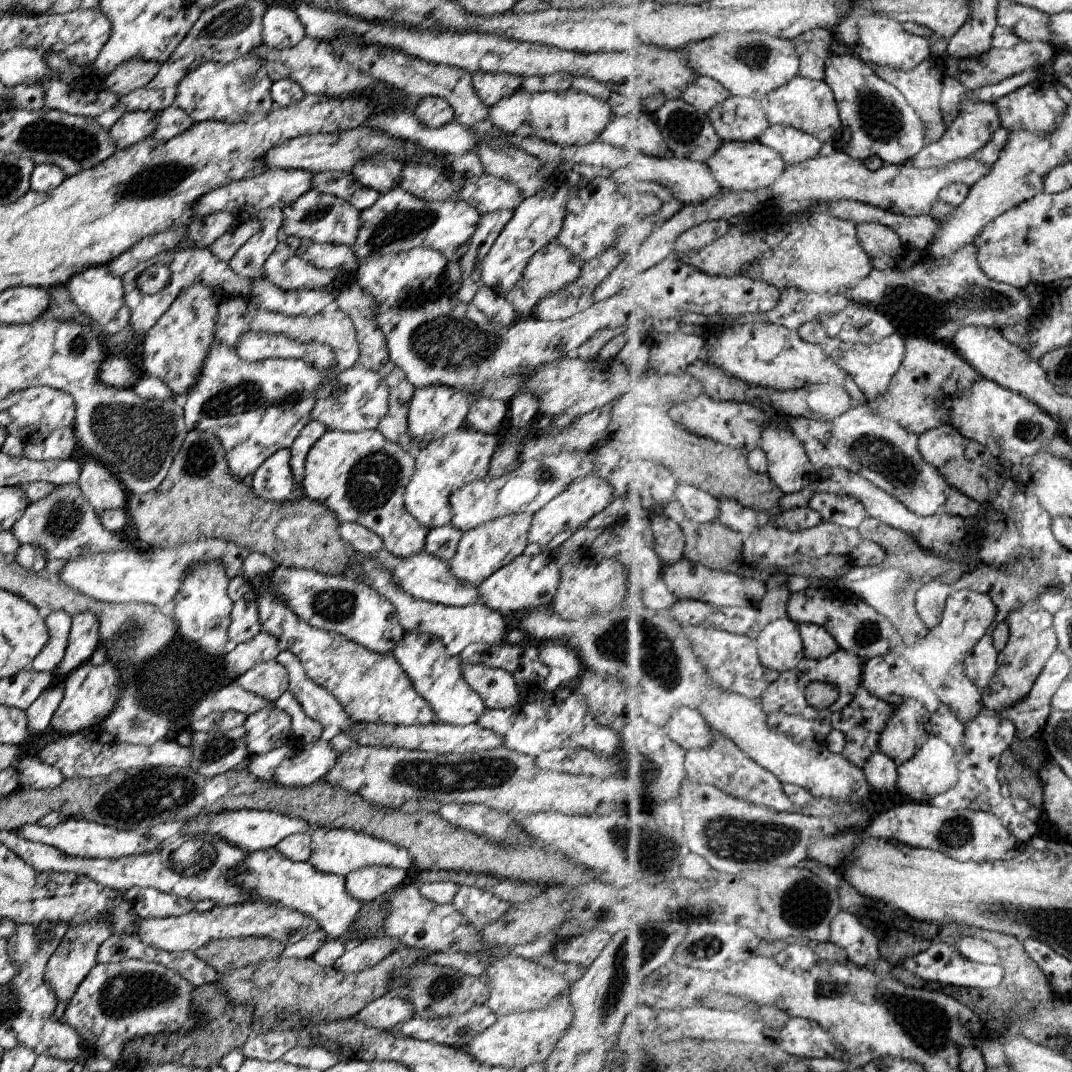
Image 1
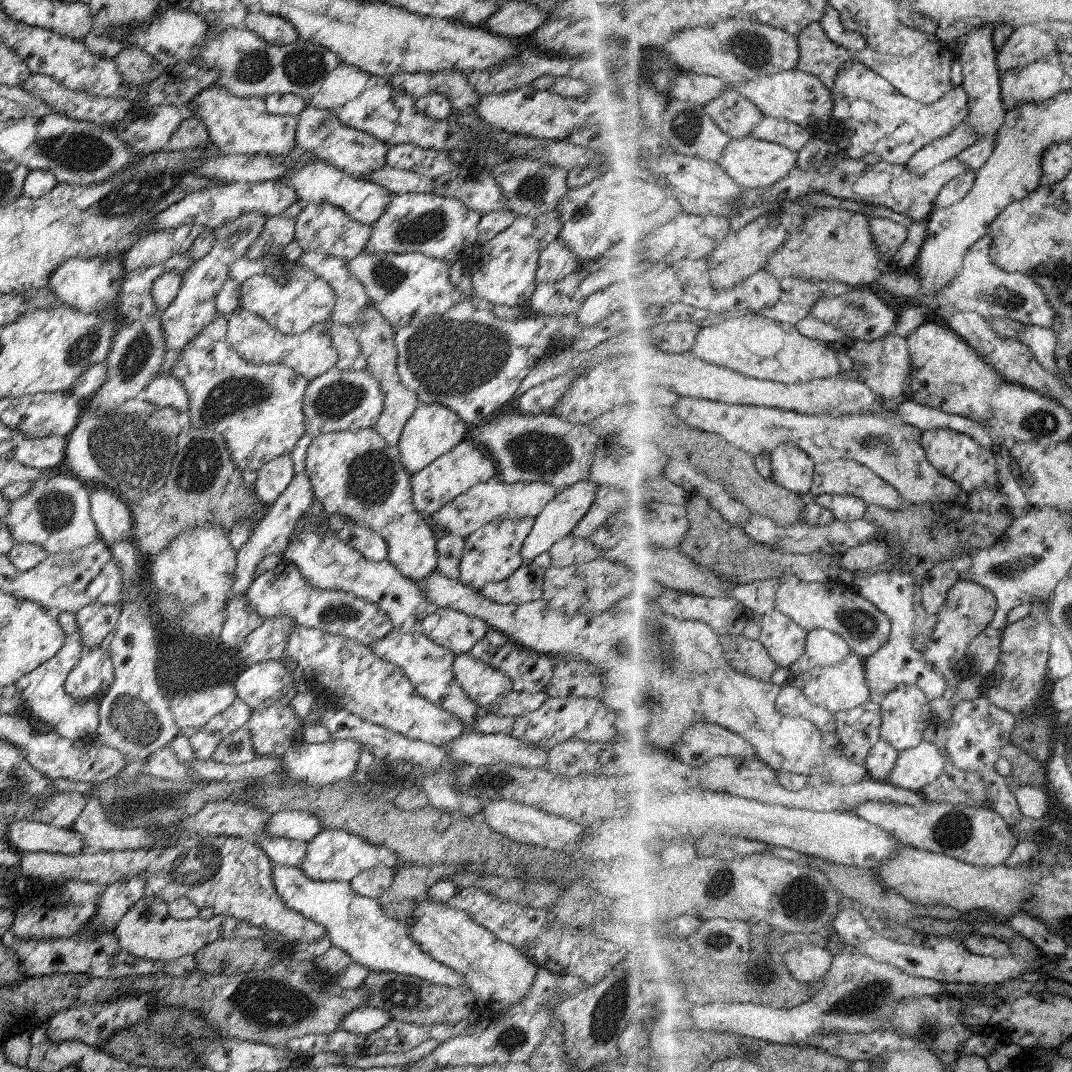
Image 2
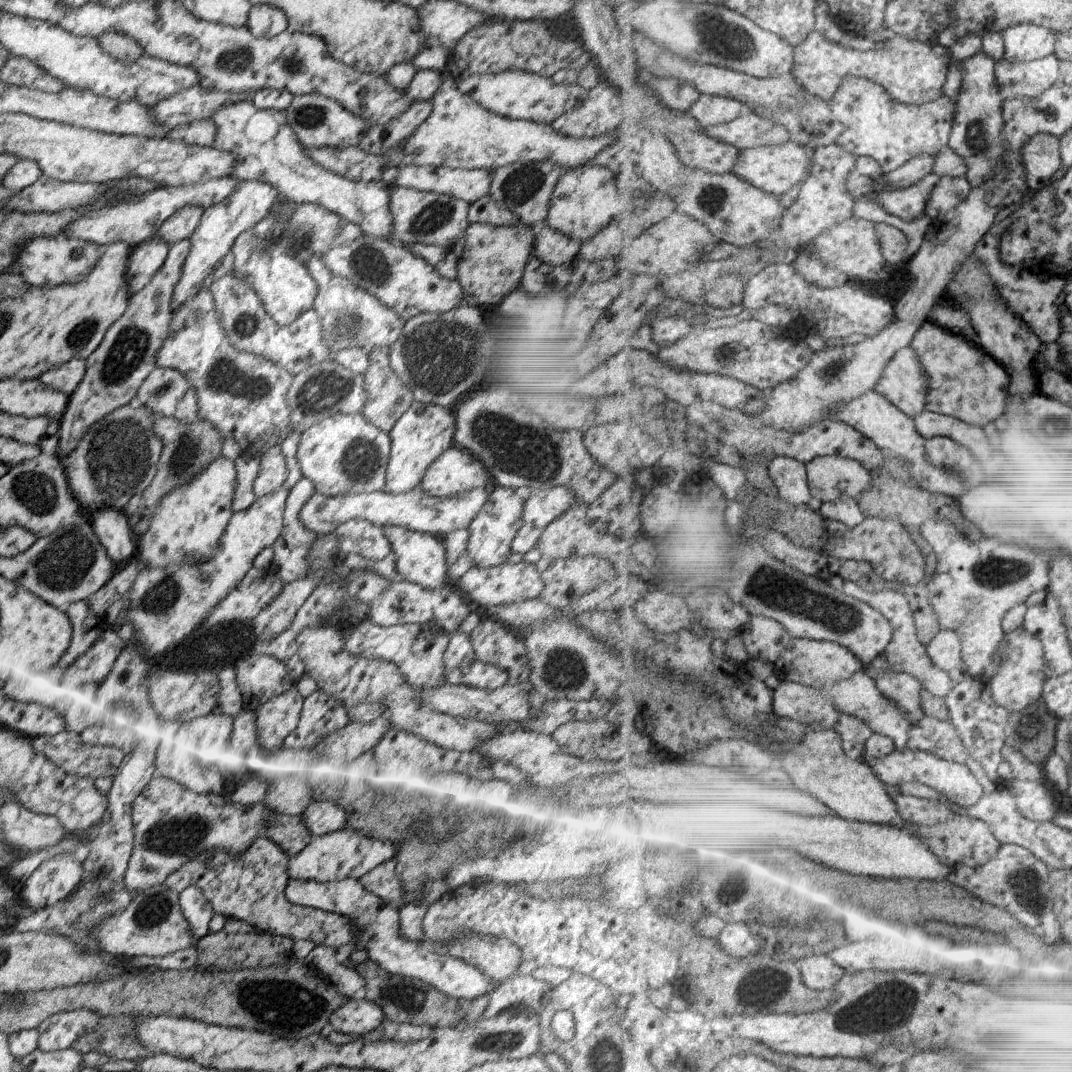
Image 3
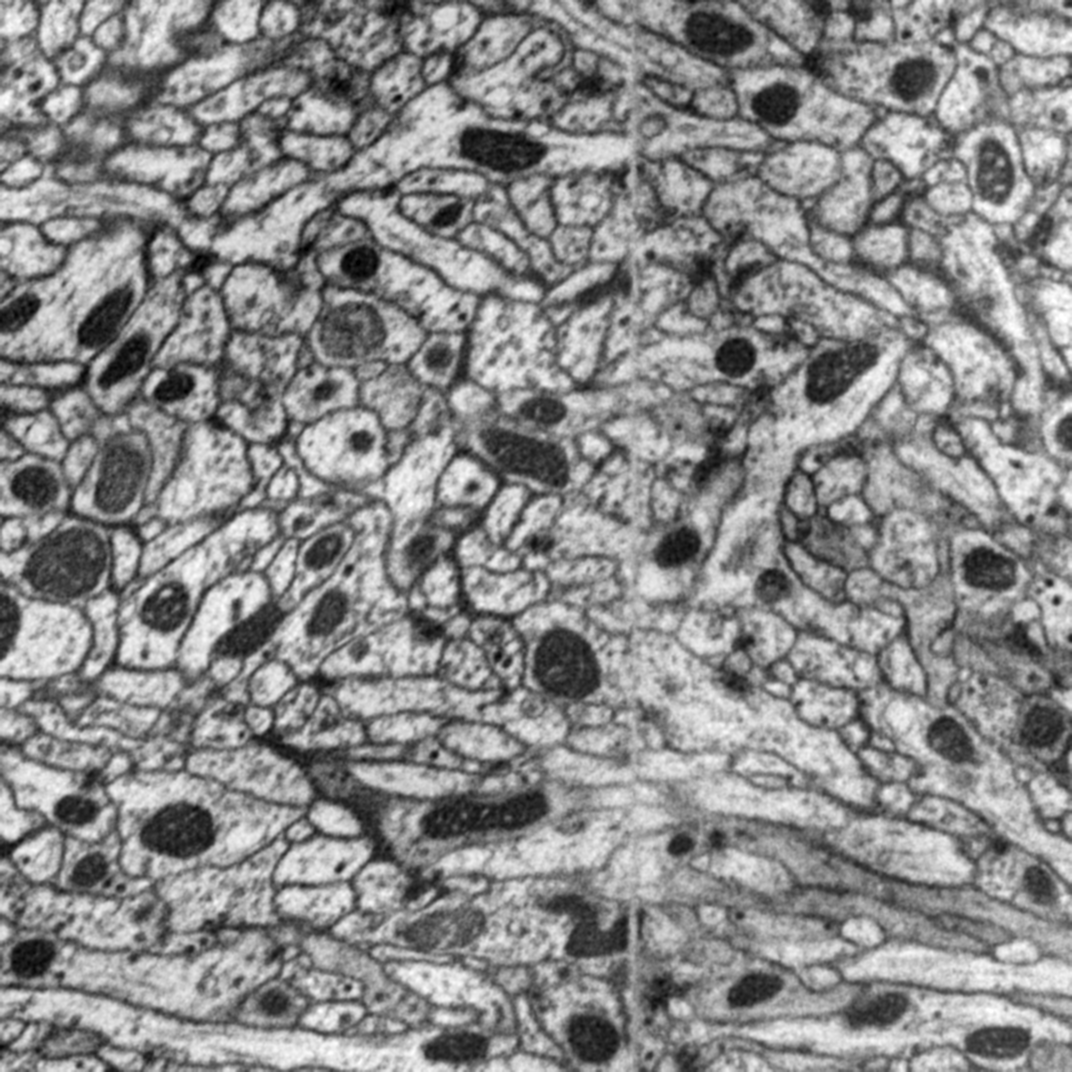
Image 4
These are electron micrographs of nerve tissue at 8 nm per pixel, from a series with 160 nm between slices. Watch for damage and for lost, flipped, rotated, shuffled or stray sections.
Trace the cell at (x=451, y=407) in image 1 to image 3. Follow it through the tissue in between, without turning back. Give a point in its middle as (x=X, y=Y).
(x=425, y=430)

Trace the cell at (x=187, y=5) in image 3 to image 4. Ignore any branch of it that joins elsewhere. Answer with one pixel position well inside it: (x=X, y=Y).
(x=235, y=16)

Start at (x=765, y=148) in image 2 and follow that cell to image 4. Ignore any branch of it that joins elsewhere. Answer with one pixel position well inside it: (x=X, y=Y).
(x=807, y=170)

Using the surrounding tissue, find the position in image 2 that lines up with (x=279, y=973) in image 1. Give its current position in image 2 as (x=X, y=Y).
(x=279, y=978)

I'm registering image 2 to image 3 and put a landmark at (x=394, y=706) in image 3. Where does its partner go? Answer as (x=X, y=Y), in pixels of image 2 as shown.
(x=401, y=713)

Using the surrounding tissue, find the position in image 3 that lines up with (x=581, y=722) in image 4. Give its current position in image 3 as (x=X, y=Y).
(x=574, y=720)

